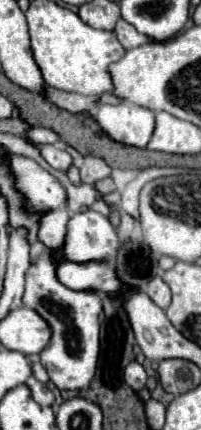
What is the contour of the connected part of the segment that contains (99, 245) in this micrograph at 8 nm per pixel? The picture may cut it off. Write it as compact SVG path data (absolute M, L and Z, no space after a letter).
M85 210L69 218L61 258L75 264L109 262L115 258L117 248L119 236L109 218L95 210Z

